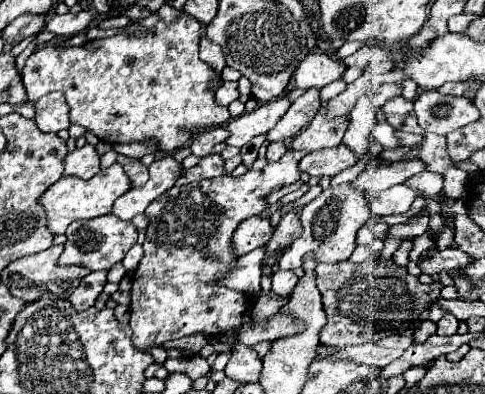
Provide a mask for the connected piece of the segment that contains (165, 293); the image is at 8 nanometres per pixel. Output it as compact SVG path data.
M291 148L283 154L281 160L267 164L261 172L247 170L247 174L239 178L225 174L219 178L209 178L209 180L201 180L195 184L187 184L187 186L173 186L147 206L145 216L149 220L149 226L145 230L147 238L143 242L145 254L139 262L139 268L133 272L133 288L131 288L129 326L133 328L131 342L137 350L147 352L149 348L161 346L167 340L175 340L175 338L183 338L187 334L199 334L199 332L209 334L209 336L235 332L241 344L255 346L261 340L271 342L271 340L277 340L279 336L289 336L291 332L299 332L299 328L303 328L303 324L295 324L295 320L279 312L271 320L263 324L255 324L251 320L251 306L253 306L251 296L247 298L241 292L235 292L223 286L213 286L211 282L217 280L221 274L225 274L235 264L235 256L231 256L231 236L235 228L245 218L251 218L265 208L267 194L299 180L301 172L297 172L297 164L305 154L307 152L303 150Z

